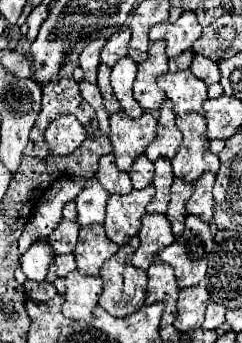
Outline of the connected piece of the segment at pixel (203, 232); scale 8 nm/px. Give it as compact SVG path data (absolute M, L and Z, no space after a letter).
M196 215L186 217L184 233L166 249L156 253L156 261L164 261L174 267L178 285L194 287L206 275L208 255L212 251L212 231Z

